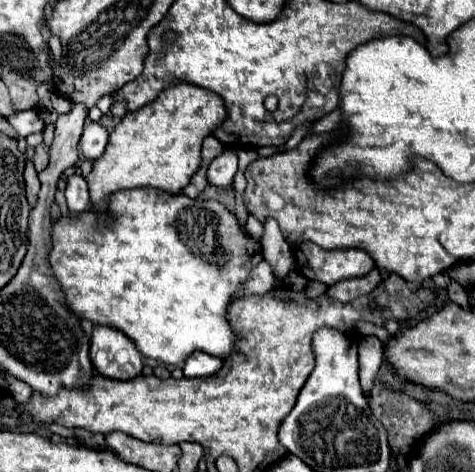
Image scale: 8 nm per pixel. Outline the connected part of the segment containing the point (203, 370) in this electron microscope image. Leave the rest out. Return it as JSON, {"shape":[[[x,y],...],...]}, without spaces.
{"shape":[[[194,352],[184,364],[184,376],[186,378],[198,378],[198,376],[210,376],[220,370],[220,362],[216,356],[210,356],[206,352]]]}

